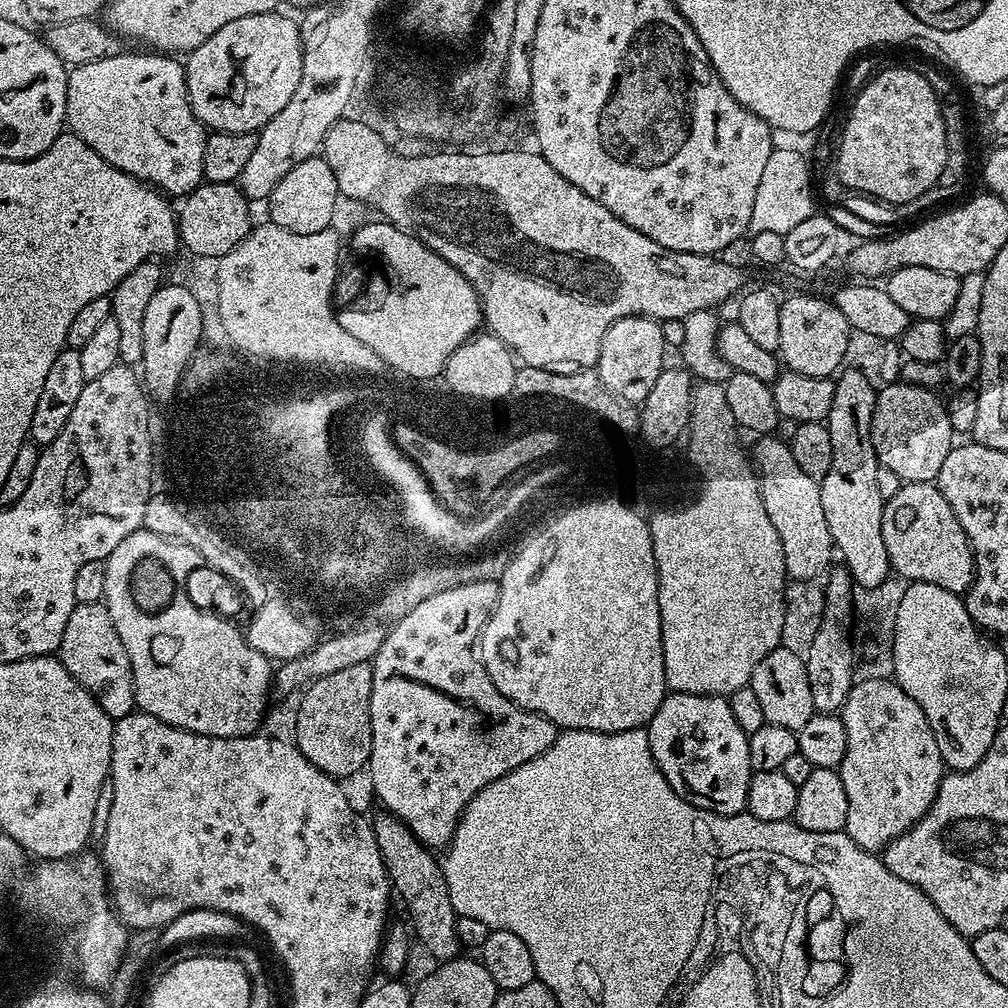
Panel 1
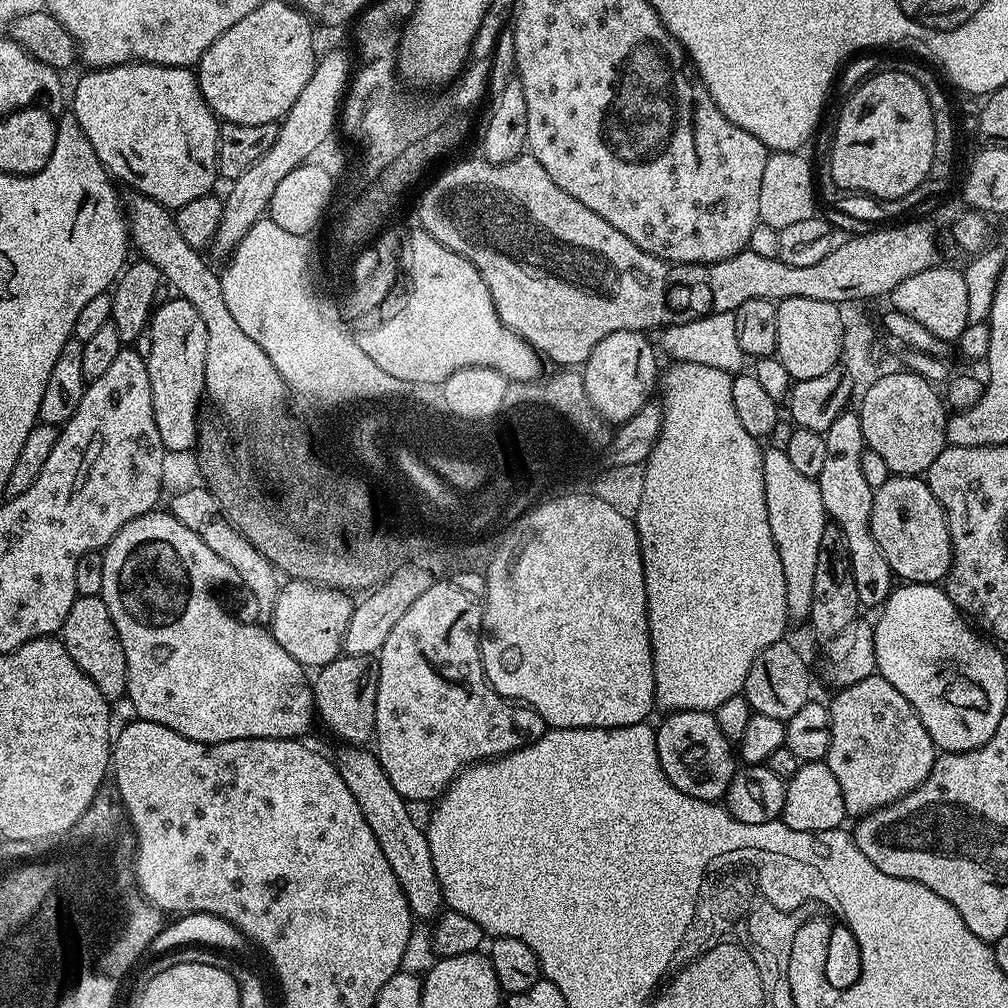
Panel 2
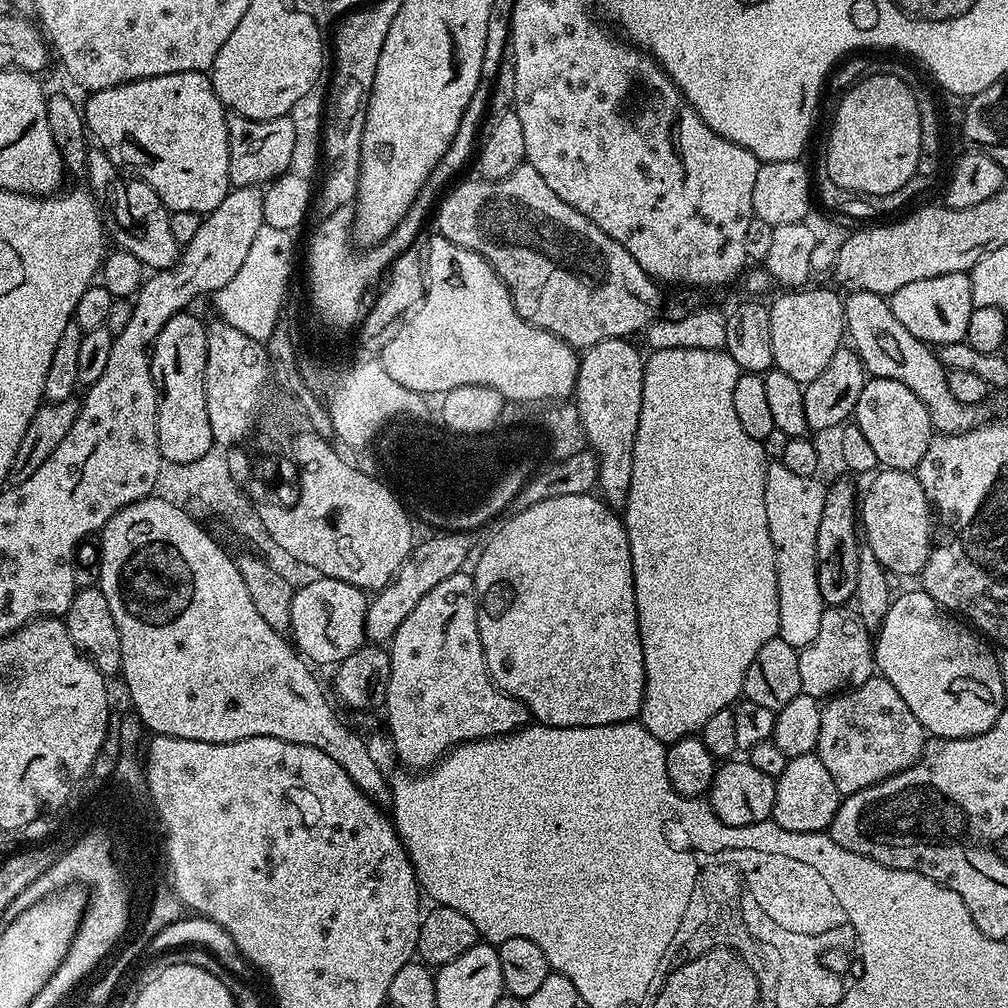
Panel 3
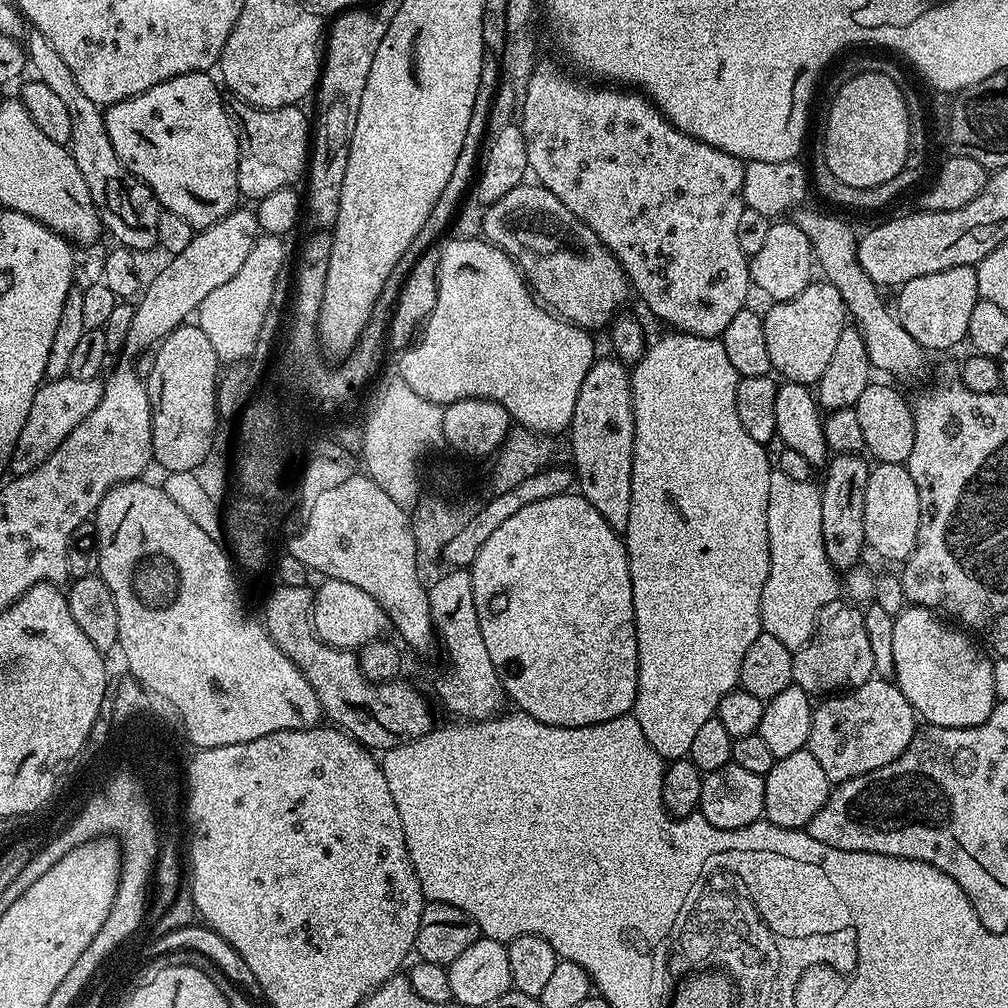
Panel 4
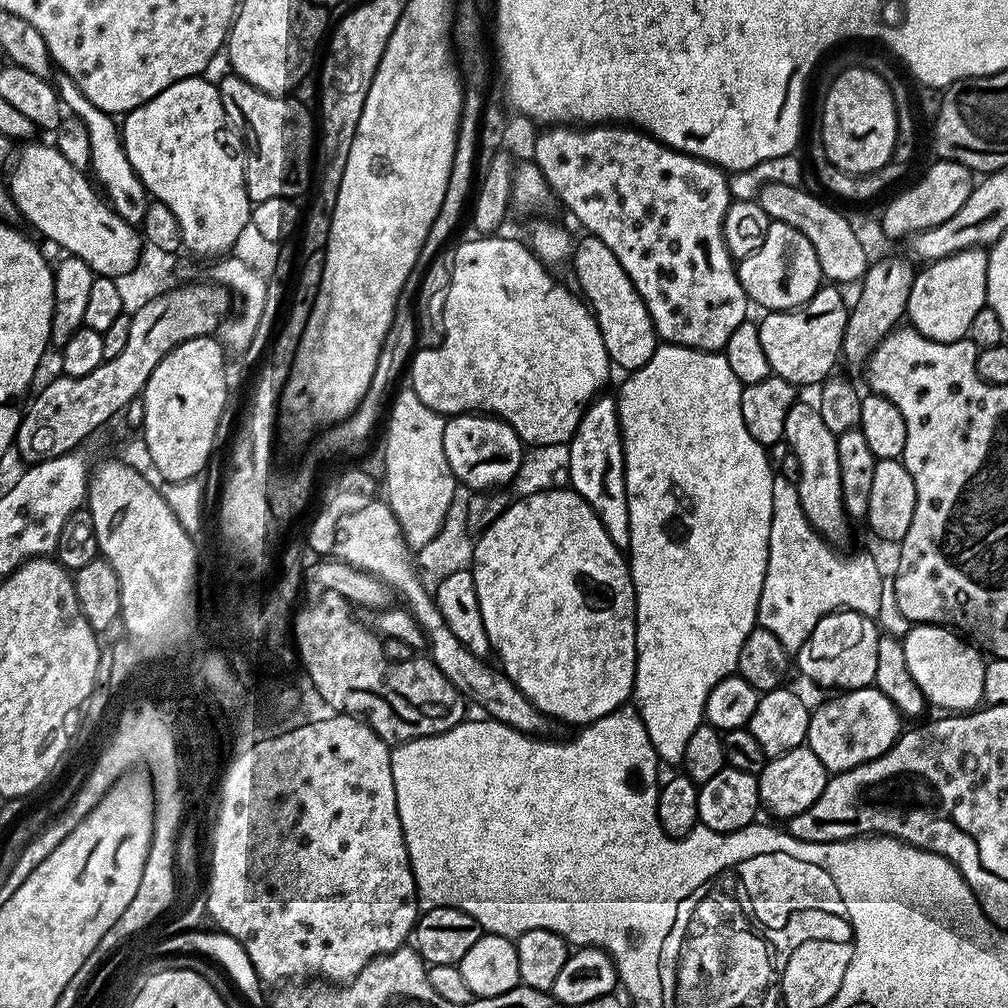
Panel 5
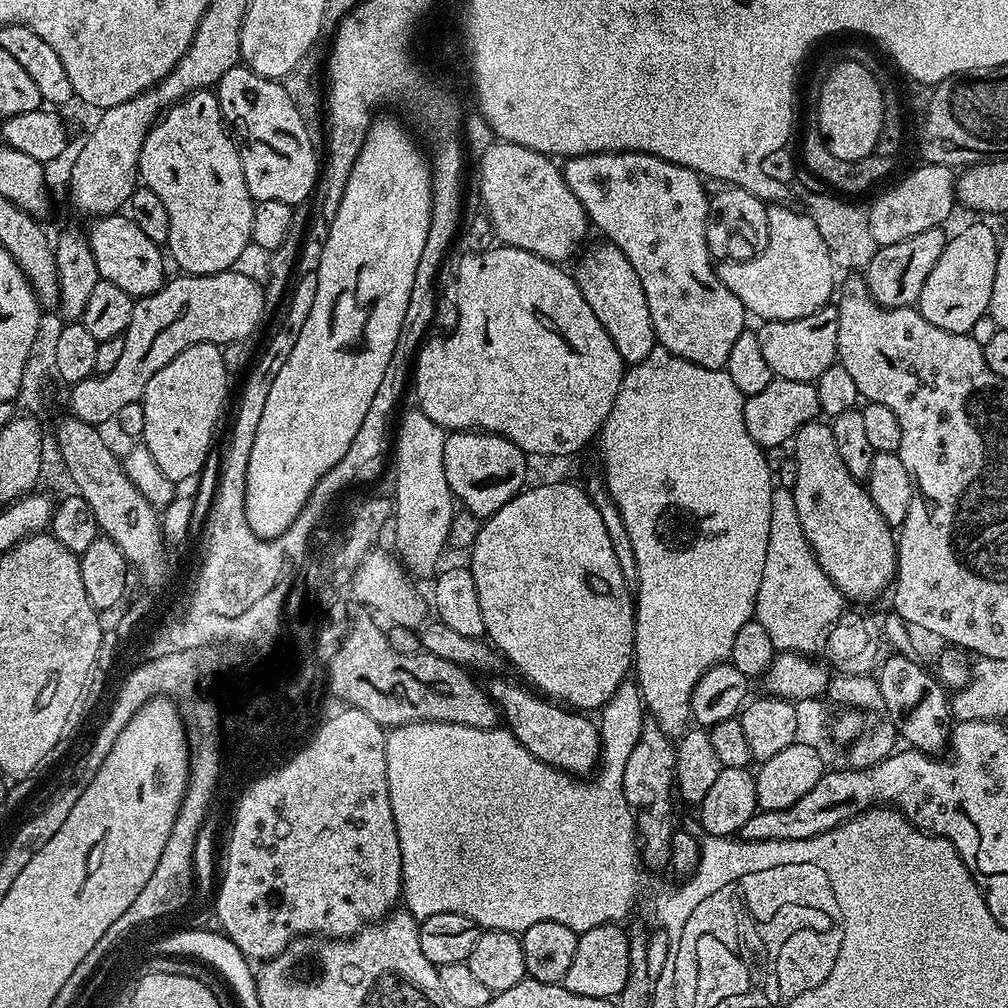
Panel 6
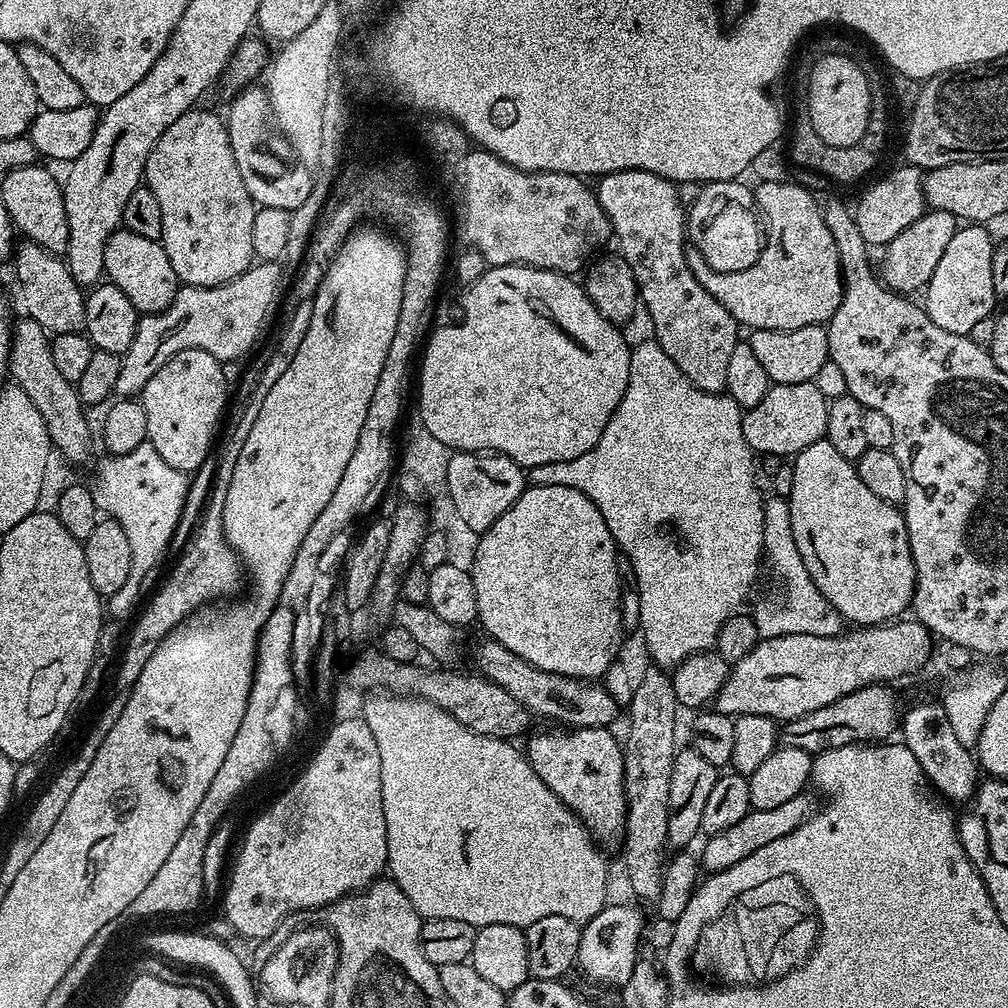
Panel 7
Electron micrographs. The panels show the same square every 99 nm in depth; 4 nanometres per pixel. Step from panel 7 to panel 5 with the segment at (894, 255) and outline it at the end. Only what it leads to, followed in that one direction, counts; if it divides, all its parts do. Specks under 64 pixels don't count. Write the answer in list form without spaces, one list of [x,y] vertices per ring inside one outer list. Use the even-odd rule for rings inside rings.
[[[881,258],[869,263],[864,272],[864,279],[860,281],[861,298],[848,314],[840,354],[843,363],[845,365],[848,363],[852,368],[863,369],[867,365],[870,354],[875,350],[877,342],[887,336],[906,316],[910,286],[914,282],[917,269],[912,268],[911,259],[908,259],[909,261],[888,259]]]

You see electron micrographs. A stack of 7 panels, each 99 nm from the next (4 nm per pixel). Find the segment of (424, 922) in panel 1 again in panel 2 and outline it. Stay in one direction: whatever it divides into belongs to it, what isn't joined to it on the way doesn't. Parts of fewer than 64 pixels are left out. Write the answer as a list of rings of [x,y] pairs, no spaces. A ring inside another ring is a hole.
[[[344,746],[341,749],[334,756],[336,769],[342,774],[350,794],[354,794],[354,802],[358,802],[358,810],[362,810],[362,818],[366,818],[366,826],[374,830],[374,838],[378,838],[378,846],[382,846],[382,854],[386,854],[386,862],[390,862],[390,870],[394,870],[394,876],[406,894],[406,902],[413,917],[417,921],[431,921],[440,915],[444,896],[440,892],[438,874],[434,870],[434,858],[430,858],[425,829],[416,825],[408,809],[411,808],[409,801],[404,800],[398,790],[394,790],[375,751],[364,746]]]

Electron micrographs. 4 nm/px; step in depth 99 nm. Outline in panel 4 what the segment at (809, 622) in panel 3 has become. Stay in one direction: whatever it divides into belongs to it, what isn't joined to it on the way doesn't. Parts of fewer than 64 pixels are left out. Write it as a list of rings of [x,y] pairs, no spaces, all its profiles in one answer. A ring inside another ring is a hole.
[[[774,470],[770,474],[770,494],[766,502],[766,530],[770,542],[770,574],[766,586],[762,586],[760,621],[763,631],[777,638],[793,652],[812,639],[819,612],[827,603],[841,599],[838,569],[826,558],[822,542],[822,498],[820,488],[811,479],[798,482],[788,475]]]

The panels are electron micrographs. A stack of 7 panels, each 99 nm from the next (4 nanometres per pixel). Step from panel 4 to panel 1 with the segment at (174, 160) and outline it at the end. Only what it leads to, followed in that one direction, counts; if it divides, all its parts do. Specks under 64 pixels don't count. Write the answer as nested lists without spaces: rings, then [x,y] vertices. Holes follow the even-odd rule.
[[[125,50],[114,58],[75,65],[68,73],[66,124],[73,136],[82,138],[110,166],[151,184],[169,198],[183,198],[204,180],[206,129],[188,101],[184,64],[168,54],[140,52]]]

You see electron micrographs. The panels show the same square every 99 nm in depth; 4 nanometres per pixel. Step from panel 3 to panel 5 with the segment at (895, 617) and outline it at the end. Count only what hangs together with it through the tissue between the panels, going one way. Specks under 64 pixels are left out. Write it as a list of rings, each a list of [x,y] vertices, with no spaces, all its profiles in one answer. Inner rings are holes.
[[[912,624],[909,632],[902,636],[906,667],[910,669],[910,678],[918,682],[918,690],[922,690],[925,701],[936,708],[944,708],[948,714],[963,714],[981,707],[984,699],[984,665],[985,657],[981,649],[973,646],[963,635],[943,624]]]

